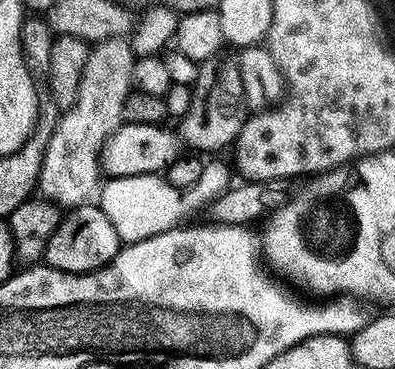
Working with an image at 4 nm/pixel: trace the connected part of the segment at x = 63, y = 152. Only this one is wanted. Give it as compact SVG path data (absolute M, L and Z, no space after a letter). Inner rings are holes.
M123 37L103 40L89 51L75 104L59 117L43 156L36 184L45 199L62 208L73 208L89 201L97 191L102 178L101 146L123 124L122 107L133 89L134 60L129 41Z

